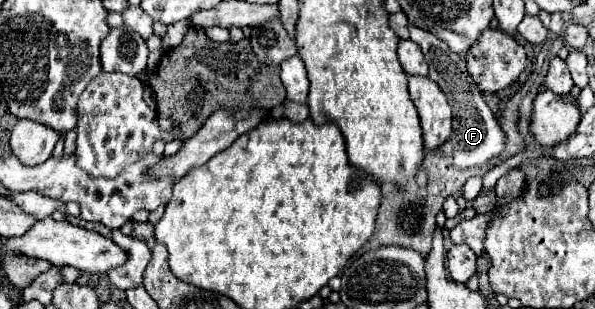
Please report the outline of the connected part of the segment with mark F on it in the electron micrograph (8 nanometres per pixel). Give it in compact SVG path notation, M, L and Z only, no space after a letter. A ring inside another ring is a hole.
M409 25L409 39L423 49L425 61L429 65L427 77L443 89L443 93L449 99L449 105L453 107L453 133L449 139L453 145L453 167L457 171L467 171L497 161L505 151L505 133L493 111L483 101L477 83L473 81L465 67L465 61L457 53L453 53L439 37L415 25Z

